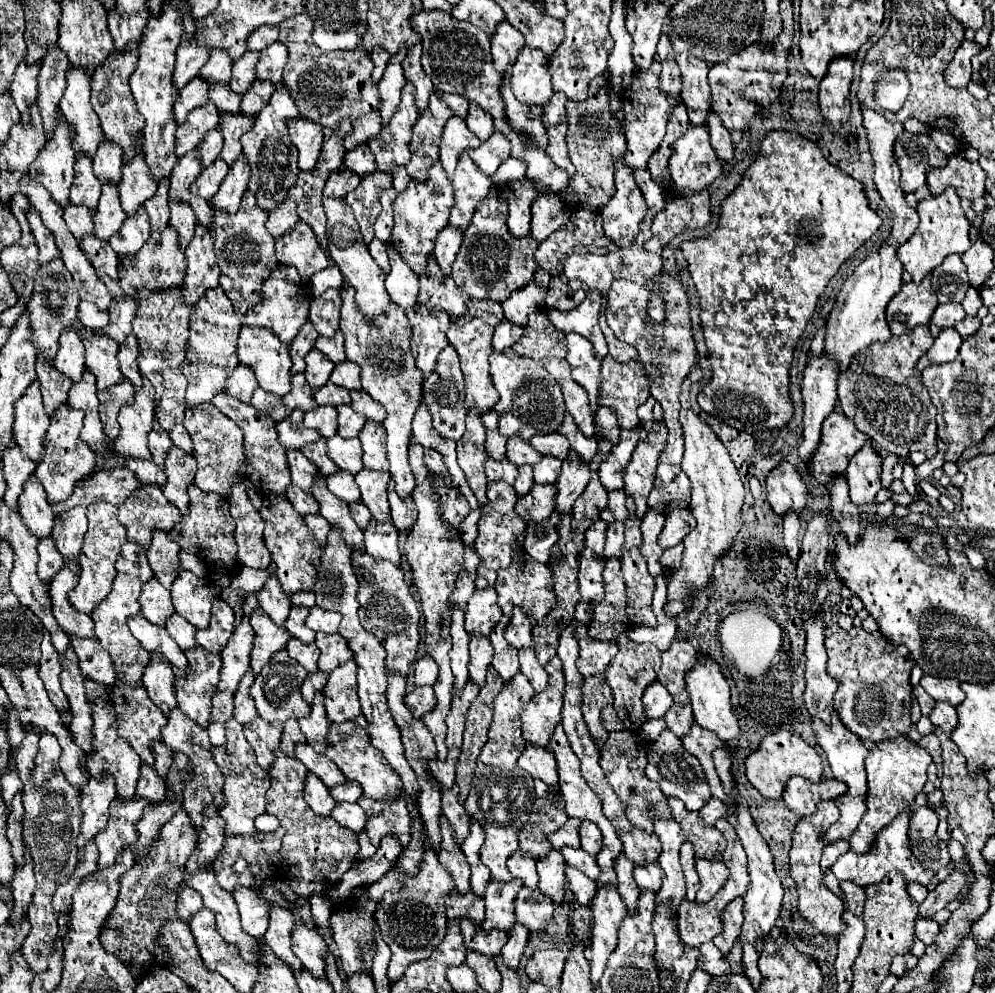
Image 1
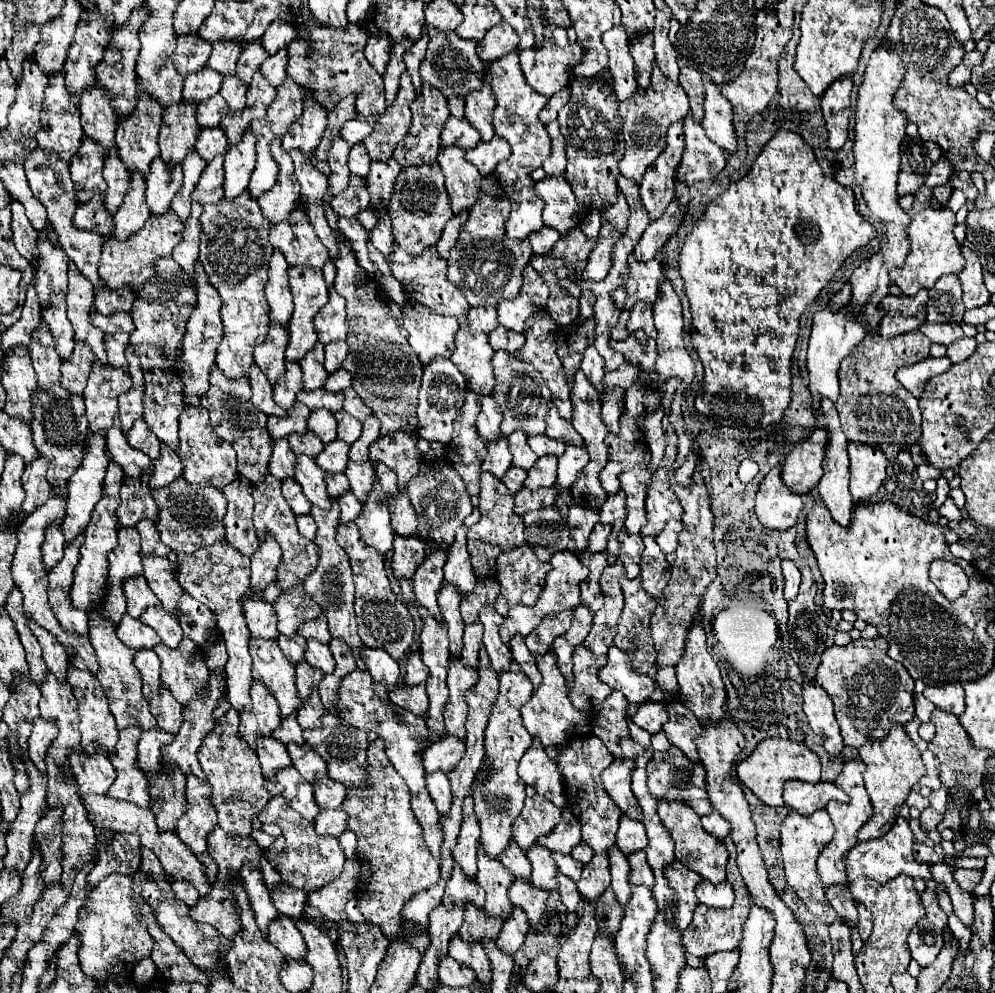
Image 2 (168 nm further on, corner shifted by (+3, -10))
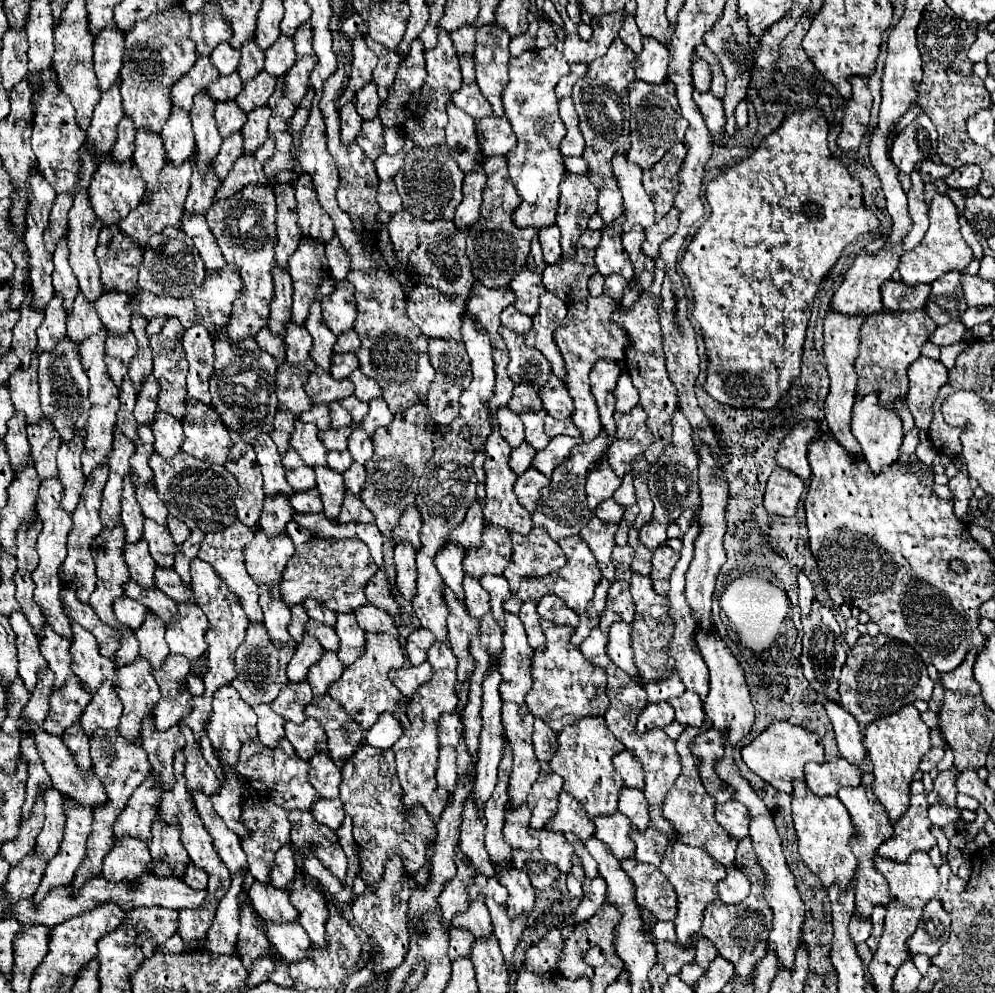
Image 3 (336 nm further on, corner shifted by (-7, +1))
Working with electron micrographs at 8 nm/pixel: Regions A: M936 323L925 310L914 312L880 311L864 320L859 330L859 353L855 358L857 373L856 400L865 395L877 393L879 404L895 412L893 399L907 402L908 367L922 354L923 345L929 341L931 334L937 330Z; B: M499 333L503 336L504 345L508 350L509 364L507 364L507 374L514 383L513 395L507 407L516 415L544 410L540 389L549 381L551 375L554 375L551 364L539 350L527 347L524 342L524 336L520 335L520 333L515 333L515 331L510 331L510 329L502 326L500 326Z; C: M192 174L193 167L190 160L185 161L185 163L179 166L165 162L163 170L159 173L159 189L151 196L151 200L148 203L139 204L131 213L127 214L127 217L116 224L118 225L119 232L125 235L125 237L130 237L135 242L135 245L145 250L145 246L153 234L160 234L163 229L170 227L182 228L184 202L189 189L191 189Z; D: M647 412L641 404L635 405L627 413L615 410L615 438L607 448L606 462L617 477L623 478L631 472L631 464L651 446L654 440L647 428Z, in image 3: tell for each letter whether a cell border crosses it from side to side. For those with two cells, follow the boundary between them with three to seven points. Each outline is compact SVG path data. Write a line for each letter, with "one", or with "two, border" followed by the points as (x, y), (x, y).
A: one
B: one
C: one
D: one

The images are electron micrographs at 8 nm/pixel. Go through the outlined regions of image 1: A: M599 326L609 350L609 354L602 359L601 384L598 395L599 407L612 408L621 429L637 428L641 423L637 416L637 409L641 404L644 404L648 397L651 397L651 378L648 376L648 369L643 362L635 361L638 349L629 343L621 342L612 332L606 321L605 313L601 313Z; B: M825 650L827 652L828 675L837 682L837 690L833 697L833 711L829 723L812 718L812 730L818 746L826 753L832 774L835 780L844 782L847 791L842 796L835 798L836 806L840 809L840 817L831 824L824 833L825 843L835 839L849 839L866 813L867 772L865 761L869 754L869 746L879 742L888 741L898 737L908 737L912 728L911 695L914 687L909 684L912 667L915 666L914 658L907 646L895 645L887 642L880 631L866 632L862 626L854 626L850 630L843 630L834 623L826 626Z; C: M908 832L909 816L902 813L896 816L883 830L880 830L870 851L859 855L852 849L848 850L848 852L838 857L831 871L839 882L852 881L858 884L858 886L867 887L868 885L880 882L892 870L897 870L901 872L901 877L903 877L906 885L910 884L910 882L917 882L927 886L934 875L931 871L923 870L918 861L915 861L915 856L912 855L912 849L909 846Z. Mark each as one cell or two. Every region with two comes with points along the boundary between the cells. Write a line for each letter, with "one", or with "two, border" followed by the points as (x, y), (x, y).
A: two, border (609, 355), (623, 362), (634, 360)
B: two, border (835, 711), (839, 719), (868, 744)
C: one

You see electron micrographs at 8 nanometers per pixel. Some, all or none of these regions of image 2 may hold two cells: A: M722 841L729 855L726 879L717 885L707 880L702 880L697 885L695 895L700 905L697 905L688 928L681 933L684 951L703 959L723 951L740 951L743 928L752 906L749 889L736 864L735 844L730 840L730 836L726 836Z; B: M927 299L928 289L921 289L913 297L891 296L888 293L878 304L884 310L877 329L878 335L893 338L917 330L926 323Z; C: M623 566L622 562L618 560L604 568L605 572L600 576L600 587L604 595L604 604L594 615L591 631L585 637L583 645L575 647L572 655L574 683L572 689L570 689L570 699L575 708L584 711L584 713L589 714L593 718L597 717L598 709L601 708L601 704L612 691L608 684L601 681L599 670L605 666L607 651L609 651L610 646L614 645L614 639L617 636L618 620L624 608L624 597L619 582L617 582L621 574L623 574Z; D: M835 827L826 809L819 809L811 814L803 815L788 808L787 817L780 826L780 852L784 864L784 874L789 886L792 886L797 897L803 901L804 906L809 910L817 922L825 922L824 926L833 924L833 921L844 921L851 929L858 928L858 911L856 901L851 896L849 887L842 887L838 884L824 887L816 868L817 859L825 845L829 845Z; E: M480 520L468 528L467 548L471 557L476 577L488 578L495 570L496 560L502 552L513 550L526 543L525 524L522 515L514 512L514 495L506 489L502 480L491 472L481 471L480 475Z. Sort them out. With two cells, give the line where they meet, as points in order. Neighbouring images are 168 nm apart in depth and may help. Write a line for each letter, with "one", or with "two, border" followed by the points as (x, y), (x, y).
A: two, border (725, 879), (733, 888), (732, 906), (716, 908), (700, 905)
B: one
C: two, border (581, 645), (584, 645), (597, 655), (606, 655)
D: two, border (826, 887), (825, 897), (842, 920)
E: one

